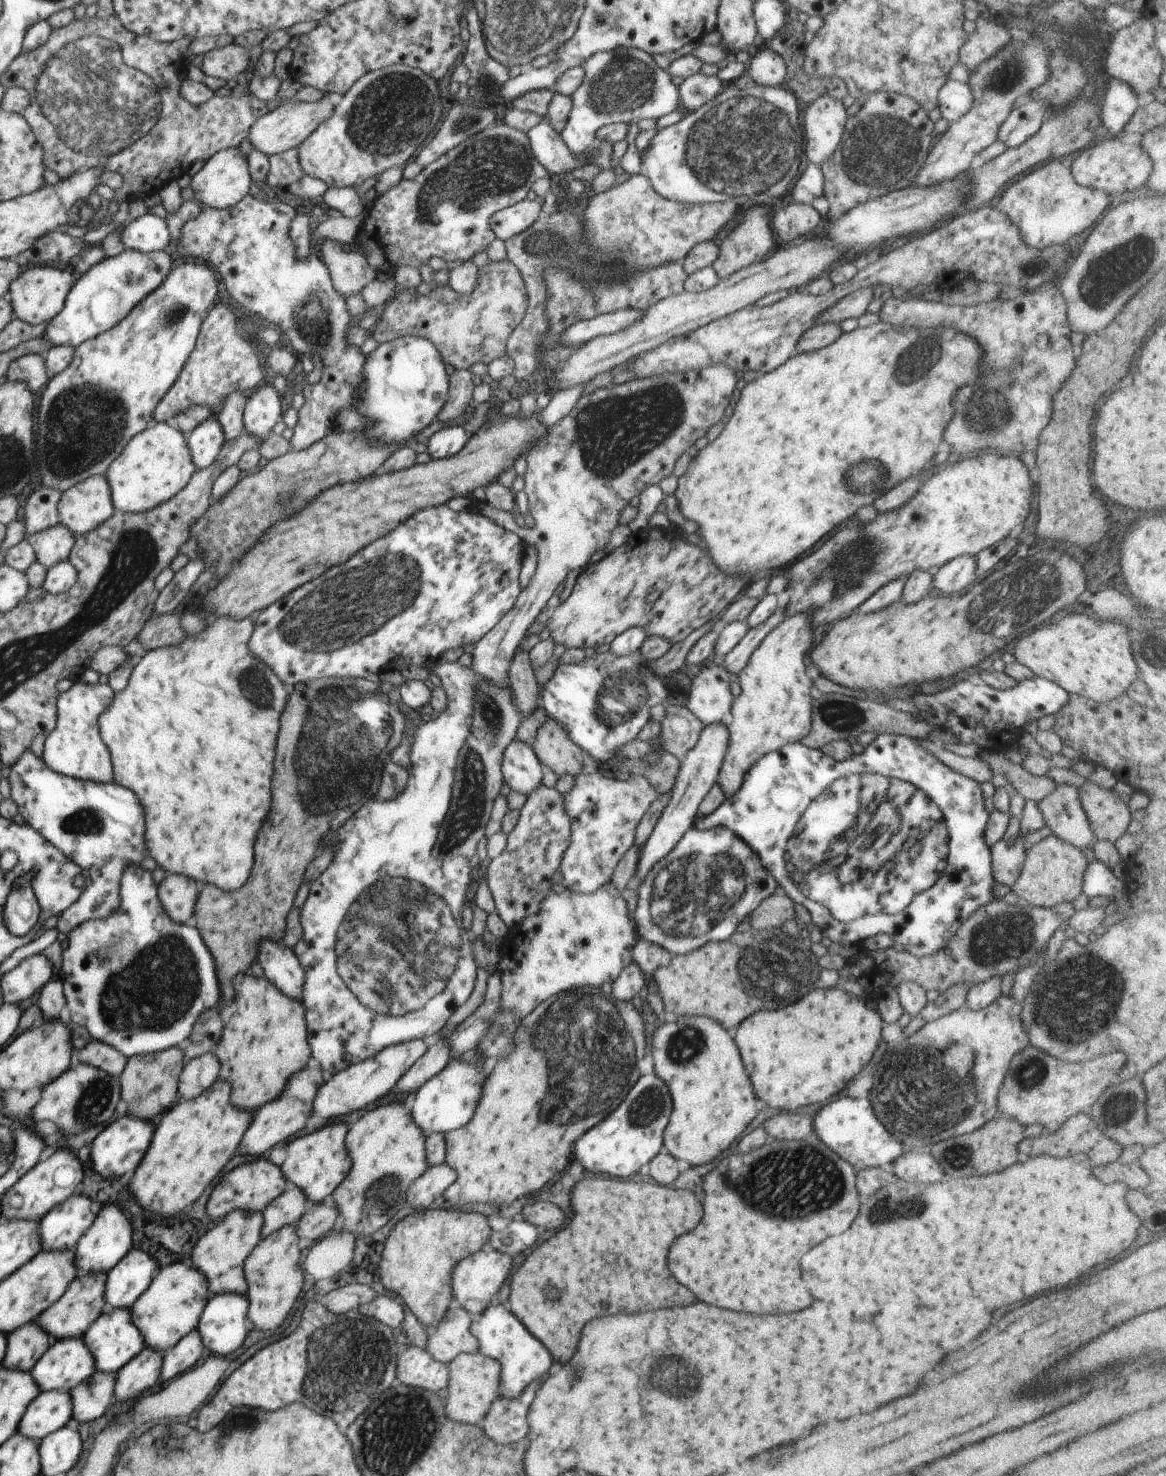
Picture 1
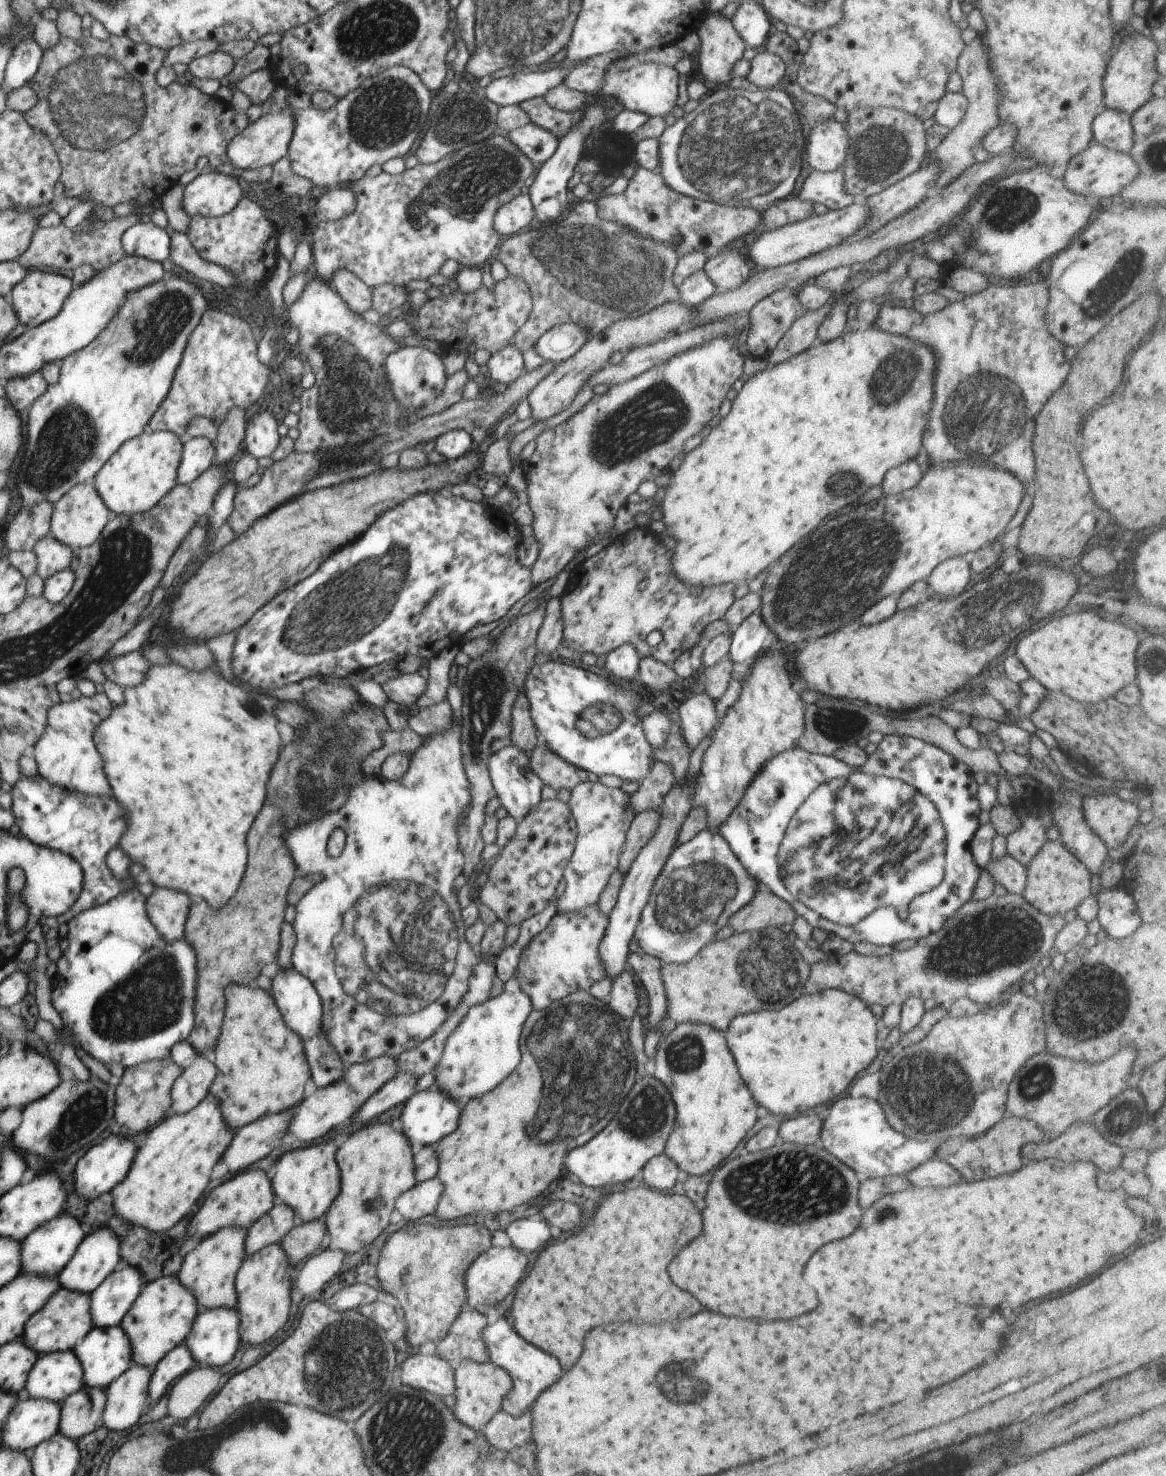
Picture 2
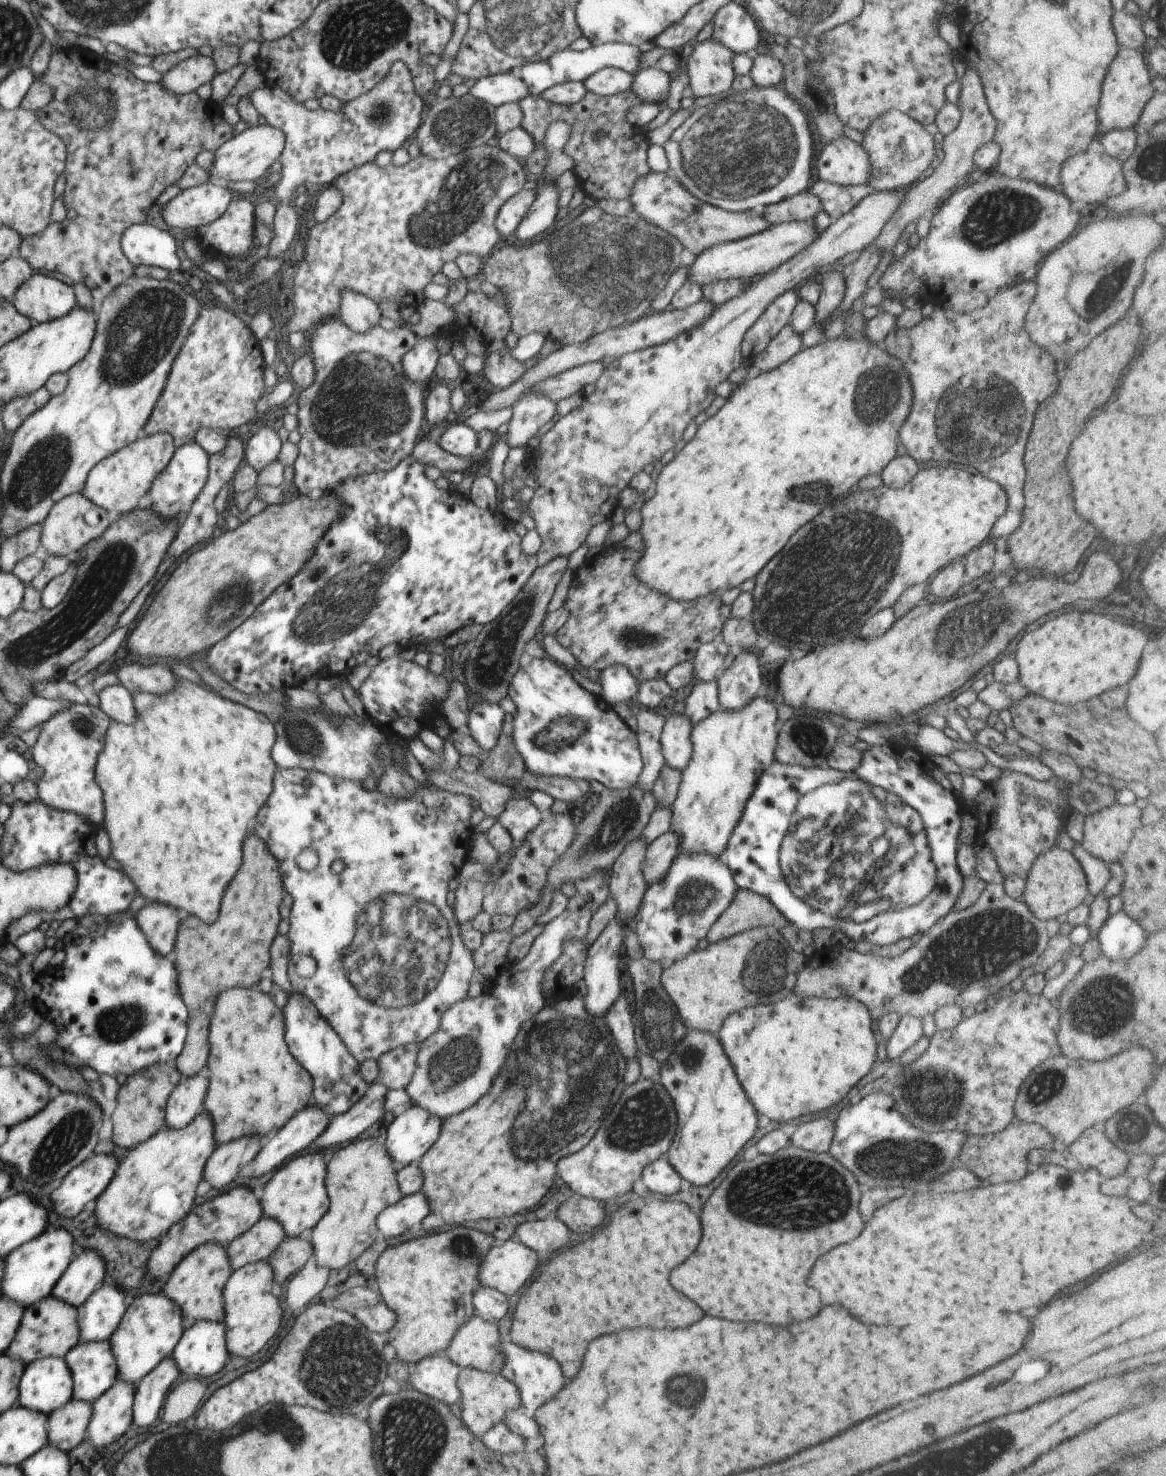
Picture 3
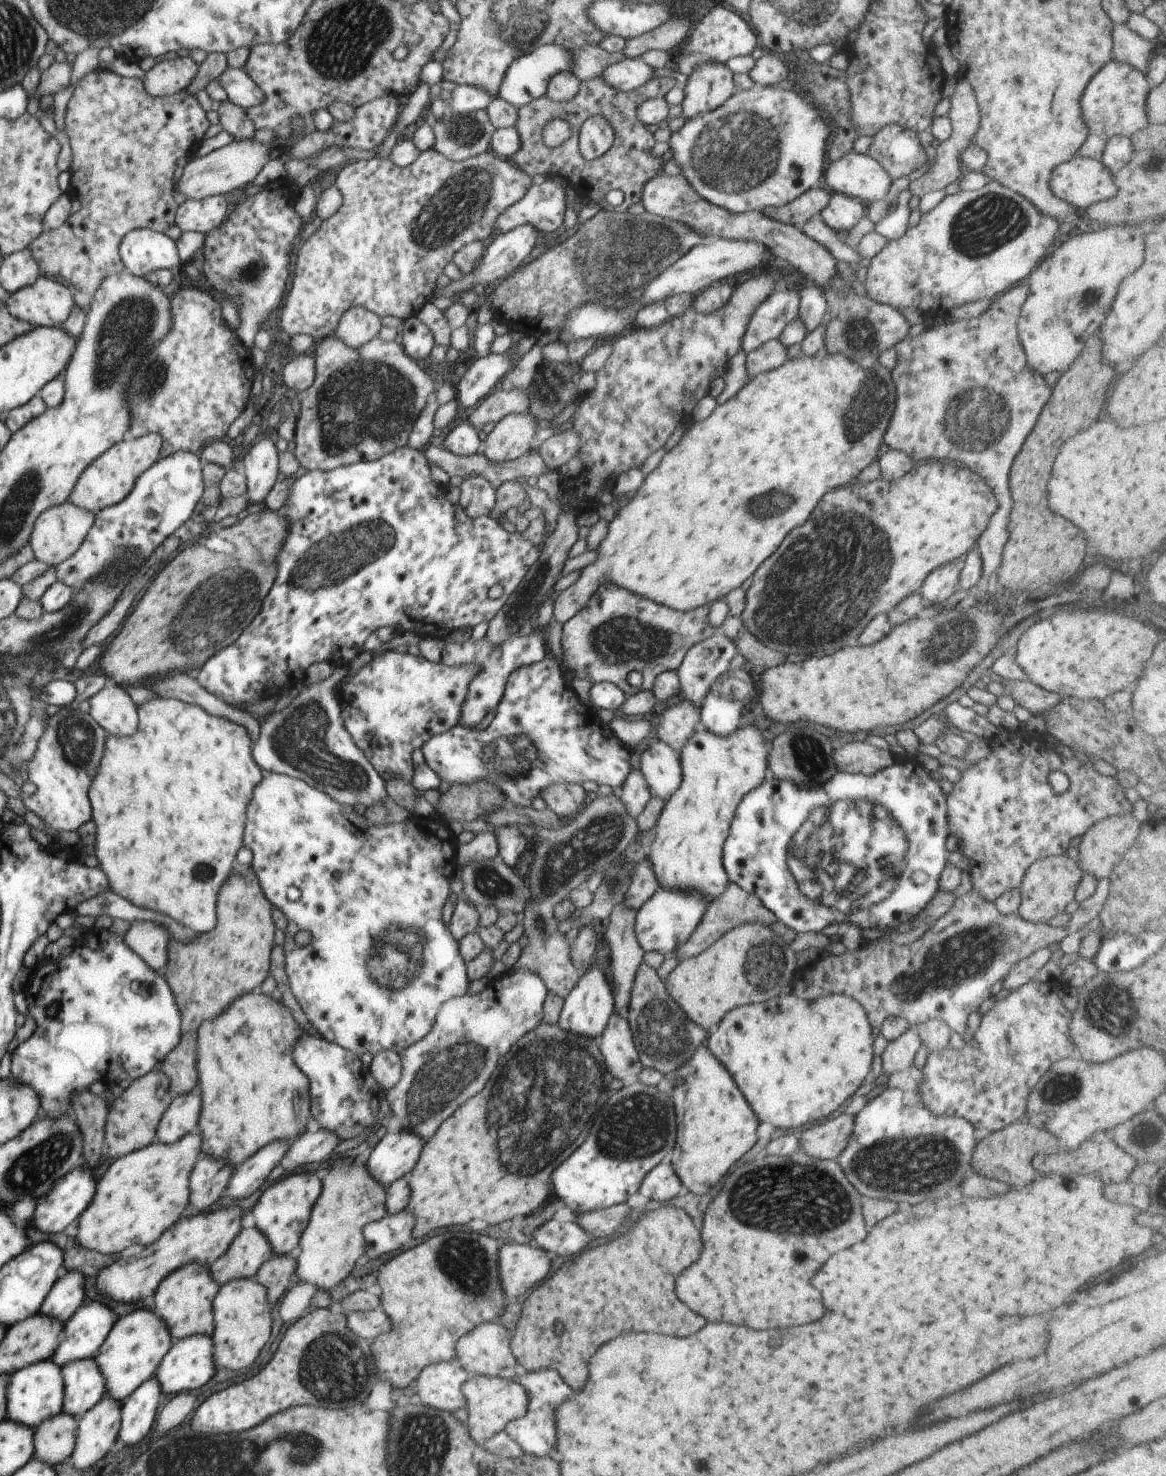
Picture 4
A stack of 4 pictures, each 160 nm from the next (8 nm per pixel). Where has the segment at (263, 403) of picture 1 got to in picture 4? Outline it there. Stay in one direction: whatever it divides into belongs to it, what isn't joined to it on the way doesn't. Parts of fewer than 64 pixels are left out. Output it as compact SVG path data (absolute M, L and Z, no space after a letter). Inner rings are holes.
M263 433L247 449L241 468L247 483L248 504L256 506L264 502L279 474L279 452L268 433Z

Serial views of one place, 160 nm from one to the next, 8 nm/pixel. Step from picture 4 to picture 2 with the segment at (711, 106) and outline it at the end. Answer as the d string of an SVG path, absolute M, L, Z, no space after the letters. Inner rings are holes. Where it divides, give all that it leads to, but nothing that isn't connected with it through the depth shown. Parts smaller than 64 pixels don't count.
M720 11L707 15L696 32L701 40L698 48L698 62L704 82L713 89L726 86L724 83L734 78L731 74L734 63L741 59L745 42L734 28L732 21Z

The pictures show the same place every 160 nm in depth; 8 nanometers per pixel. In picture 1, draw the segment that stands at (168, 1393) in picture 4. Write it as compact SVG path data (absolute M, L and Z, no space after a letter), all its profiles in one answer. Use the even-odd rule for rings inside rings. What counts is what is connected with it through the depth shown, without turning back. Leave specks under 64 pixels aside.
M220 1293L209 1299L196 1328L206 1350L220 1356L238 1350L250 1331L248 1309L246 1295Z

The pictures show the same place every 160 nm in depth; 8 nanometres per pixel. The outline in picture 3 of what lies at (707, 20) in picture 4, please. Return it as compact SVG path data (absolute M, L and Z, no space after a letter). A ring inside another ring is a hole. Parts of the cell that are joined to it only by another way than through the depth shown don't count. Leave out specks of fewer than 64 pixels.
M730 2L723 6L713 18L713 35L725 47L735 53L754 50L760 42L760 30L754 18L740 4Z

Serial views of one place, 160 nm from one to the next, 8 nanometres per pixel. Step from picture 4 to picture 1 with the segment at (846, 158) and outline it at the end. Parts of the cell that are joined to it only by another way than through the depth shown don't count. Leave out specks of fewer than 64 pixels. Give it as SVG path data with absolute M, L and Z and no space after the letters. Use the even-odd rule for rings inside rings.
M819 95L804 112L805 154L808 160L823 167L824 160L837 149L847 121L847 109L838 99Z

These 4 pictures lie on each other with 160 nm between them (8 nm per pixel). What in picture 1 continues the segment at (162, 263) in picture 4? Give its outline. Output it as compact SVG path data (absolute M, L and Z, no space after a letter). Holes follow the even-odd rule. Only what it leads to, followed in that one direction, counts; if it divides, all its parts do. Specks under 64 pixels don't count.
M150 212L120 229L120 240L126 249L145 253L166 250L170 238L166 220Z

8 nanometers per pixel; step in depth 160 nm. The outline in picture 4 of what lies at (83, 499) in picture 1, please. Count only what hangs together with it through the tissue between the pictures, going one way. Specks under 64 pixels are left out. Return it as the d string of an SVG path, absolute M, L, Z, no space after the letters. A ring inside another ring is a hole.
M71 501L51 507L36 520L29 541L35 559L48 564L50 567L60 565L79 550L94 524L95 514L86 508L75 506Z

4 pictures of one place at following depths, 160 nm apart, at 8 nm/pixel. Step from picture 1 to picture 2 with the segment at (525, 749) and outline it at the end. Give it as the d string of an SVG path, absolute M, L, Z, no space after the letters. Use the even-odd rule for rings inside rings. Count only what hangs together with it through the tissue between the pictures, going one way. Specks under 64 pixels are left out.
M507 742L499 743L494 754L488 760L489 775L494 787L494 794L500 798L502 806L513 816L516 822L522 820L528 812L538 806L541 801L540 792L543 782L530 768L530 754L526 754Z

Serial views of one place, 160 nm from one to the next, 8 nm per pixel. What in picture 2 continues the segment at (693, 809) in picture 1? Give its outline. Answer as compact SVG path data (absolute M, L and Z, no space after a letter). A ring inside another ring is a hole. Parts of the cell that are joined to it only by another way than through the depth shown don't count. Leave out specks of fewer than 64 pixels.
M686 774L684 777L676 779L673 787L665 796L662 807L659 810L661 816L658 825L659 829L629 866L619 890L618 900L609 914L609 923L599 946L599 955L607 977L611 980L614 980L623 971L624 963L630 953L628 944L635 936L636 925L640 920L645 904L649 901L653 884L658 878L659 872L664 868L670 853L676 848L680 829L686 820L689 810L694 807L692 799L698 778L695 777L690 780L685 778Z

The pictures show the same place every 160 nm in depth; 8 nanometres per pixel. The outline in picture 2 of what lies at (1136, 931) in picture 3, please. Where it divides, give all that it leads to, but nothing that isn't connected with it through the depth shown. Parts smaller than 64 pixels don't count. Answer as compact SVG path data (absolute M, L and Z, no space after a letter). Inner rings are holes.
M1119 886L1111 889L1102 887L1094 895L1099 904L1098 922L1108 936L1126 938L1140 926L1138 907L1131 896L1131 891Z

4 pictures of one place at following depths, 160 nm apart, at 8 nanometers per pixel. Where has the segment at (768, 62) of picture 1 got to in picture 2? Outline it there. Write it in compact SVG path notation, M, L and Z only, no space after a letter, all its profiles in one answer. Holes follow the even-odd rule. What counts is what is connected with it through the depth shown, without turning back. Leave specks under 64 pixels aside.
M768 50L758 51L750 61L750 66L747 79L756 87L776 87L785 76L784 61Z

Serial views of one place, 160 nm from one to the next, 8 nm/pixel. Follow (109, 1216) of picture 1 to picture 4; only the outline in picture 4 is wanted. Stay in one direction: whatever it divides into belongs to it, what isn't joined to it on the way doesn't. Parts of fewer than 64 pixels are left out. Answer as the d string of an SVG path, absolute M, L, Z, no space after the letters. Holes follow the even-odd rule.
M78 1270L63 1272L46 1296L39 1313L66 1324L84 1303L84 1274Z

